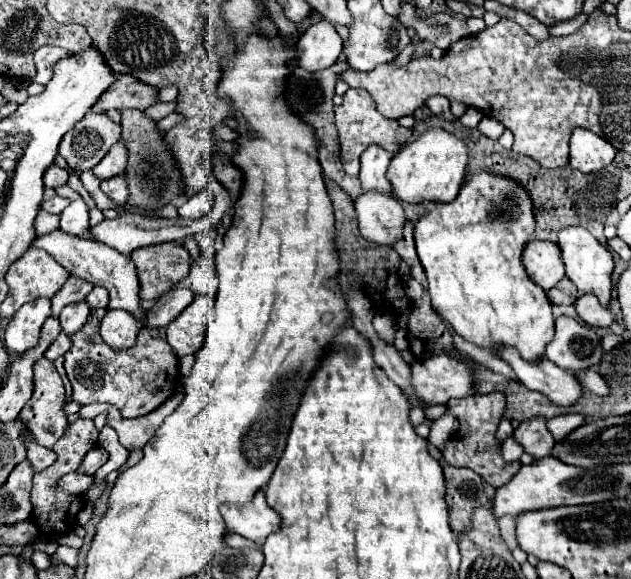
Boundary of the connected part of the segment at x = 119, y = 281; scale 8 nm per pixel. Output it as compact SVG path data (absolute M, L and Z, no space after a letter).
M53 230L51 234L45 234L41 238L35 240L37 248L47 250L51 256L57 258L57 262L61 262L71 274L95 284L95 286L103 286L109 290L109 306L107 308L117 308L117 310L127 310L129 314L133 314L139 322L145 320L145 310L139 304L139 280L137 280L137 272L135 266L131 262L129 256L119 254L117 250L111 250L109 246L103 246L99 242L93 240L83 240L79 236L71 236L63 230Z

